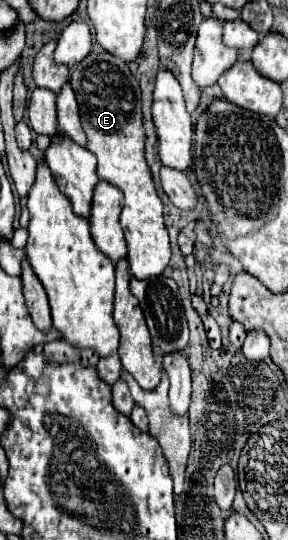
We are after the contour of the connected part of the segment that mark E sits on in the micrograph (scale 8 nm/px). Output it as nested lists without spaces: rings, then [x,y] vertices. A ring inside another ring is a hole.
[[[90,53],[70,75],[72,89],[80,105],[82,129],[86,133],[86,149],[98,159],[98,177],[122,189],[126,195],[120,225],[128,243],[128,261],[136,279],[160,275],[170,261],[170,241],[162,219],[162,201],[156,193],[152,171],[144,157],[146,131],[142,125],[140,85],[124,61],[110,53]]]

